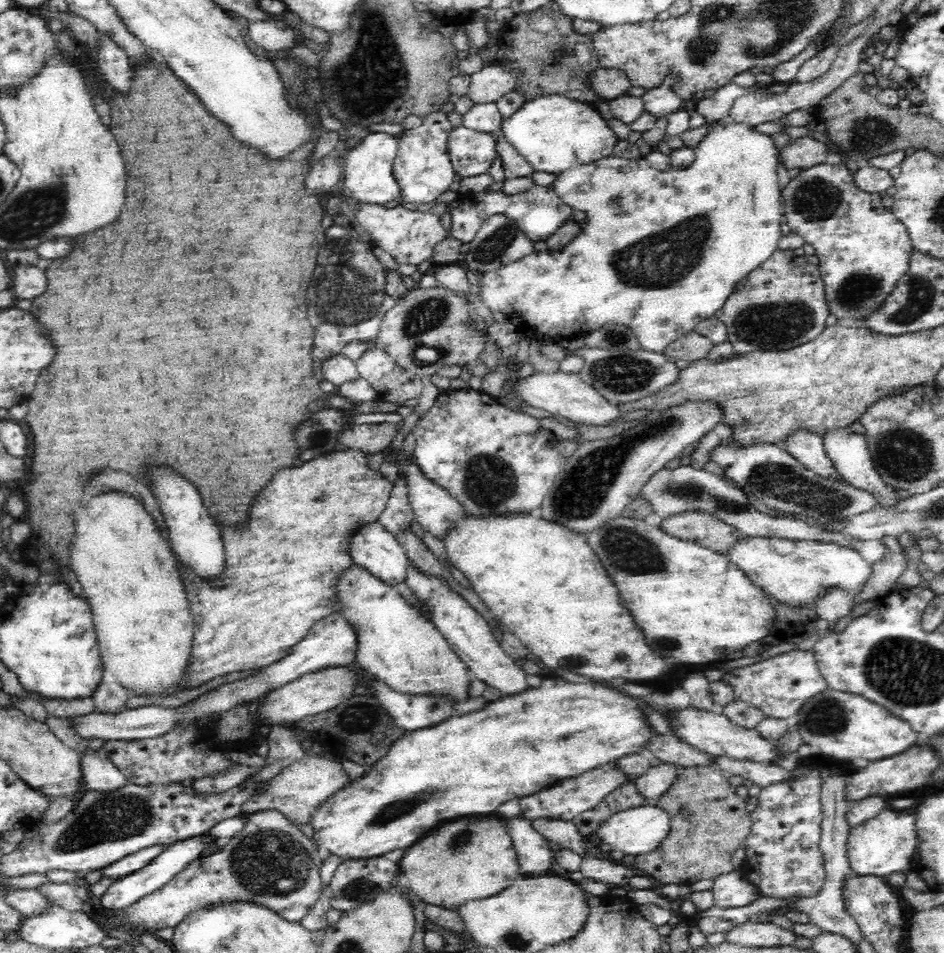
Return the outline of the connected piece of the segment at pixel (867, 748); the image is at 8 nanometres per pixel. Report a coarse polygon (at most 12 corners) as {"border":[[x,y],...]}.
{"border":[[851,692],[812,695],[793,719],[821,758],[882,760],[920,735]]}

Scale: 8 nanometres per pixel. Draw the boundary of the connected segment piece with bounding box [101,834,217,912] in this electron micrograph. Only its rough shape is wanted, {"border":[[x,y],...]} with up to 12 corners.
{"border":[[208,834],[167,844],[101,898],[113,912],[166,886],[216,842]]}

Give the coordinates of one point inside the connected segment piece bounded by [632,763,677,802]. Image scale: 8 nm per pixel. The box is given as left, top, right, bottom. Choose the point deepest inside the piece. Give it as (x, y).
(655, 781)

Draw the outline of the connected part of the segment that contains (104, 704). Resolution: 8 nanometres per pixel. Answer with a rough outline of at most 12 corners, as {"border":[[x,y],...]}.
{"border":[[107,675],[91,694],[96,712],[126,708],[132,692]]}

